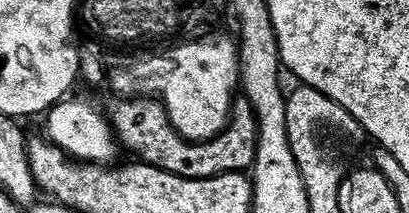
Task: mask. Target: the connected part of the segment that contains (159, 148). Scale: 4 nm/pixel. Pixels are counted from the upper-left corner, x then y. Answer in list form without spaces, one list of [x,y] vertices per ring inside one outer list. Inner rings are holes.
[[[118,98],[108,108],[110,127],[123,149],[135,152],[143,164],[168,170],[177,176],[188,179],[219,176],[221,172],[246,172],[254,163],[258,146],[258,119],[244,98],[234,101],[230,114],[230,123],[225,131],[213,140],[195,142],[184,137],[170,125],[166,110],[153,98]]]

